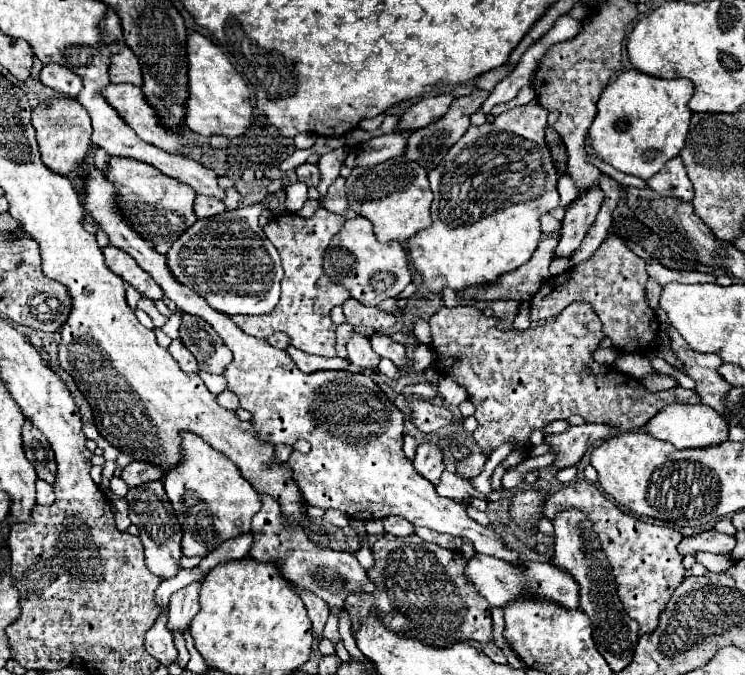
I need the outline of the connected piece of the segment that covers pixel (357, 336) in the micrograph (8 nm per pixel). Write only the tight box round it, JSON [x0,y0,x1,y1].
[347,333,379,369]

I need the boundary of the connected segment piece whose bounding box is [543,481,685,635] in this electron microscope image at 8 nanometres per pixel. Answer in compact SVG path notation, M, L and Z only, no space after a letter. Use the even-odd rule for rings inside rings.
M575 481L561 490L547 495L543 503L543 513L553 519L561 507L579 507L583 513L589 515L593 521L593 527L601 539L601 545L607 553L607 559L613 567L613 575L619 585L619 597L625 605L625 611L633 615L633 619L639 623L639 633L649 633L653 627L657 627L657 617L661 609L665 609L667 599L675 591L675 587L685 577L685 569L681 565L681 553L677 551L677 543L683 539L683 535L671 527L659 527L653 523L645 523L625 511L621 511L611 499L605 499L605 495L591 485L589 481ZM655 583L659 589L659 597L663 601L655 601Z

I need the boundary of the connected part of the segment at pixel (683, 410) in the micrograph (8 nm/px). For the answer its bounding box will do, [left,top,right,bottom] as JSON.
[645,403,729,449]

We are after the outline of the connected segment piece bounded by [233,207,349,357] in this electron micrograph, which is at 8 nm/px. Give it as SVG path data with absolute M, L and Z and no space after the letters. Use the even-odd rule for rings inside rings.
M319 207L311 217L299 217L297 213L283 213L279 217L273 217L265 227L263 233L267 239L277 247L281 255L281 263L285 269L285 277L281 281L281 299L275 305L275 309L267 315L233 315L235 323L253 337L269 337L275 331L285 331L291 339L291 345L313 355L333 357L335 355L335 325L329 317L329 311L335 305L341 305L349 299L349 293L329 281L323 273L321 259L323 251L329 247L331 237L341 231L343 223L347 219L327 211L325 207Z

